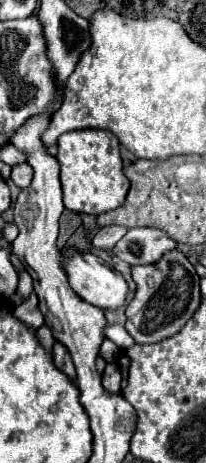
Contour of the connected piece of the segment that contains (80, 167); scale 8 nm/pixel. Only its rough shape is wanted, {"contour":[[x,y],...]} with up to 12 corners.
{"contour":[[109,131],[59,137],[63,203],[99,215],[123,205],[129,179]]}

